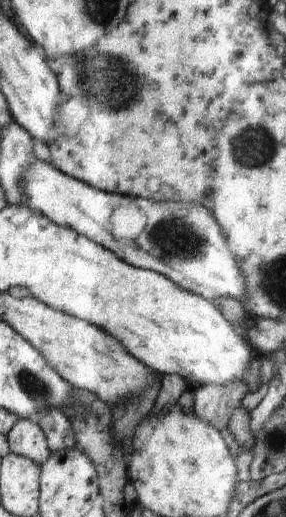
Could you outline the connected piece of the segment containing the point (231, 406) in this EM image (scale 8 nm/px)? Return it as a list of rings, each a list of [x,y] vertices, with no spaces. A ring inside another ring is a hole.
[[[244,380],[224,385],[203,383],[193,390],[194,405],[191,410],[221,430],[227,427],[233,411],[241,405],[240,401],[249,391]]]

